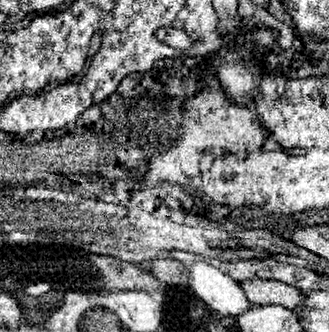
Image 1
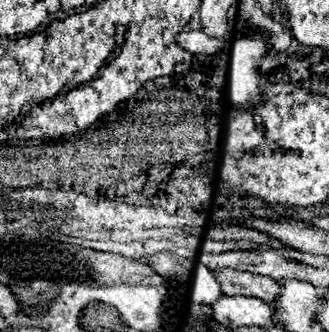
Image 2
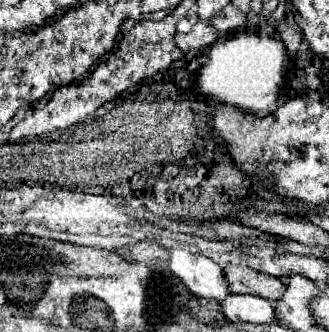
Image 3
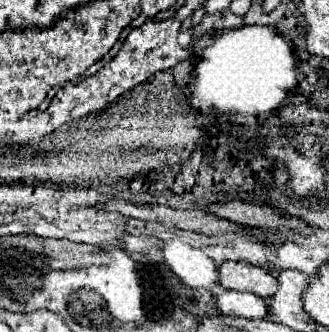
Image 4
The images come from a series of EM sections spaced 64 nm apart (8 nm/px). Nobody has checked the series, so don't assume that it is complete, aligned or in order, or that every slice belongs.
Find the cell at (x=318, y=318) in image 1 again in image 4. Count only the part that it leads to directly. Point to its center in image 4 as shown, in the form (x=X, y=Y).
(x=286, y=308)

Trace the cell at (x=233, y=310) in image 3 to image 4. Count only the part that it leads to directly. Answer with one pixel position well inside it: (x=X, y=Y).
(x=233, y=303)

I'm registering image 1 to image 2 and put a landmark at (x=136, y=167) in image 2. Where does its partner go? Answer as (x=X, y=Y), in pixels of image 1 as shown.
(x=116, y=161)

